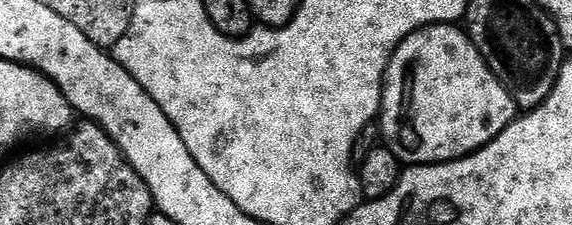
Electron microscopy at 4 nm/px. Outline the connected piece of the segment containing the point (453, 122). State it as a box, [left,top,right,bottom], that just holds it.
[381,23,518,166]

